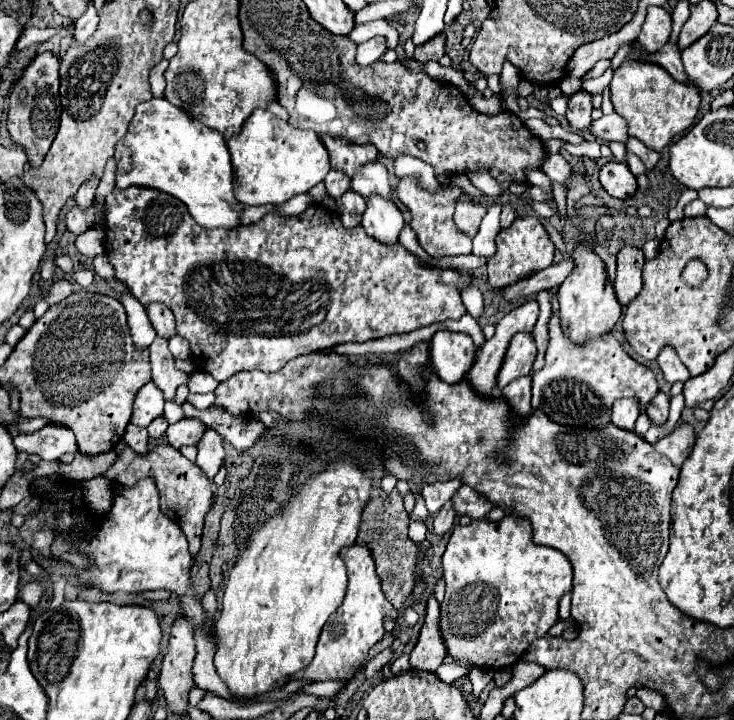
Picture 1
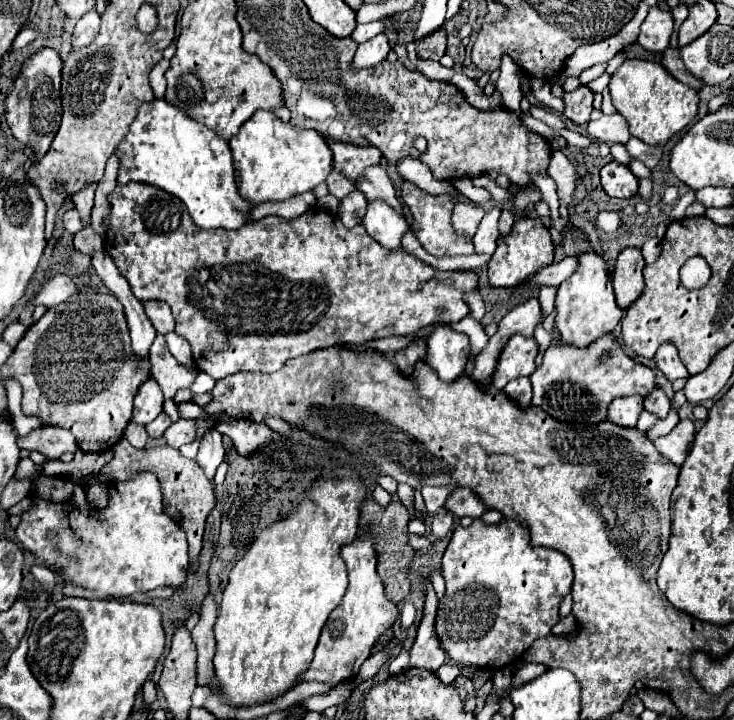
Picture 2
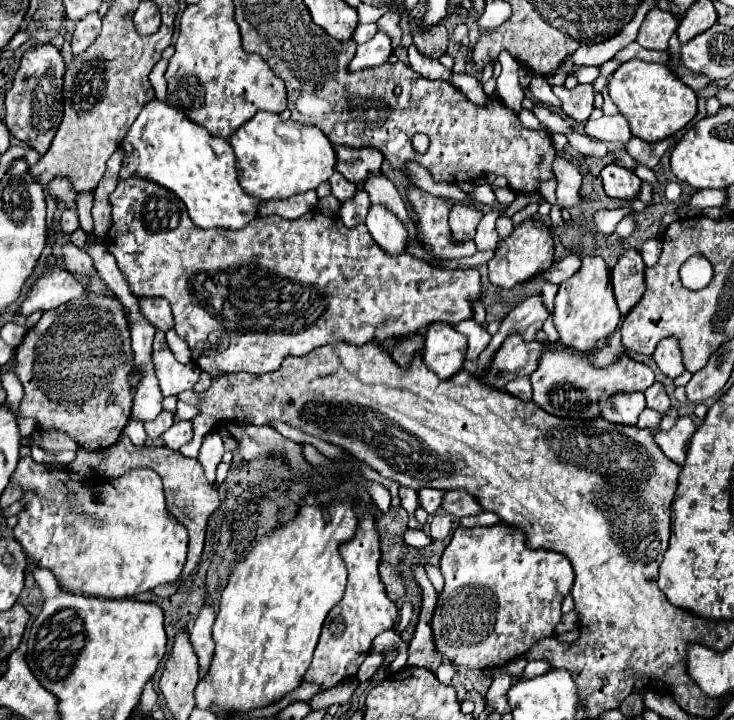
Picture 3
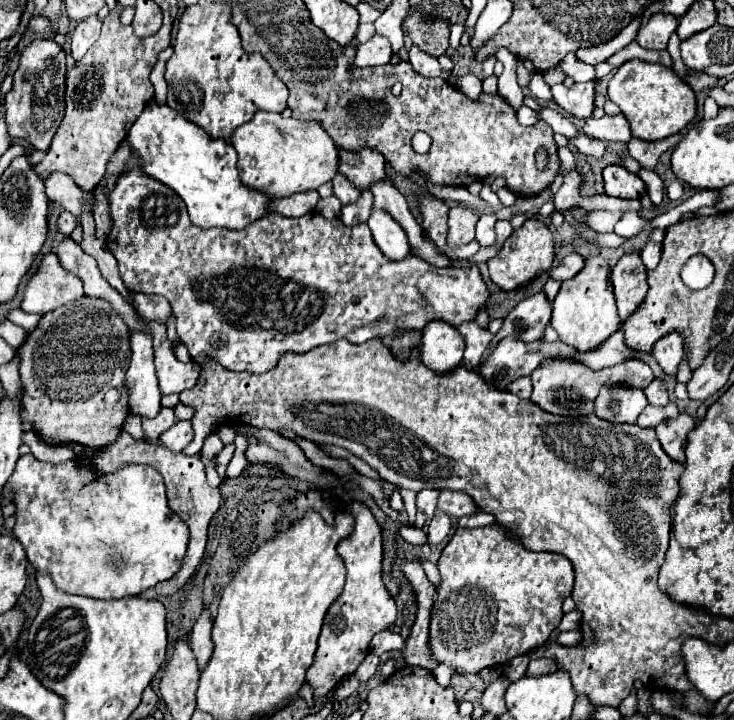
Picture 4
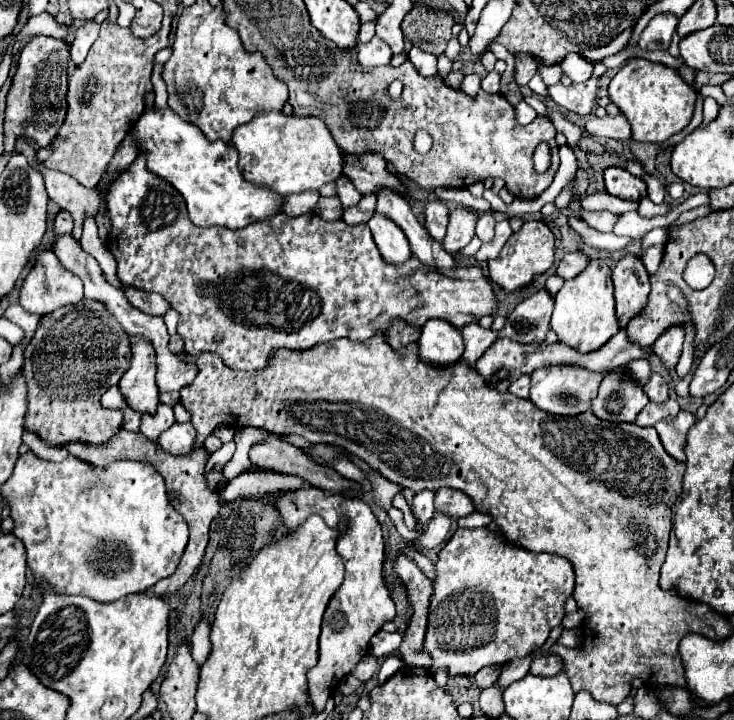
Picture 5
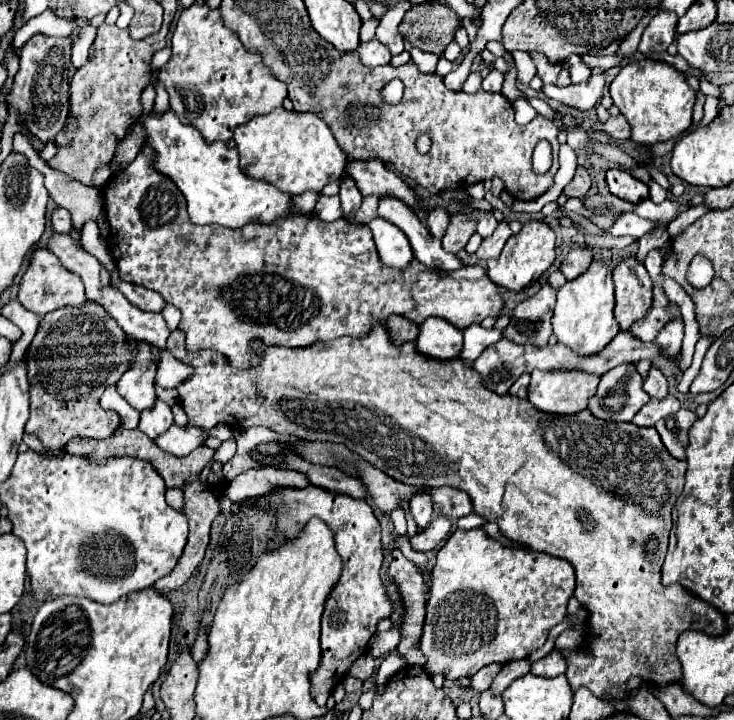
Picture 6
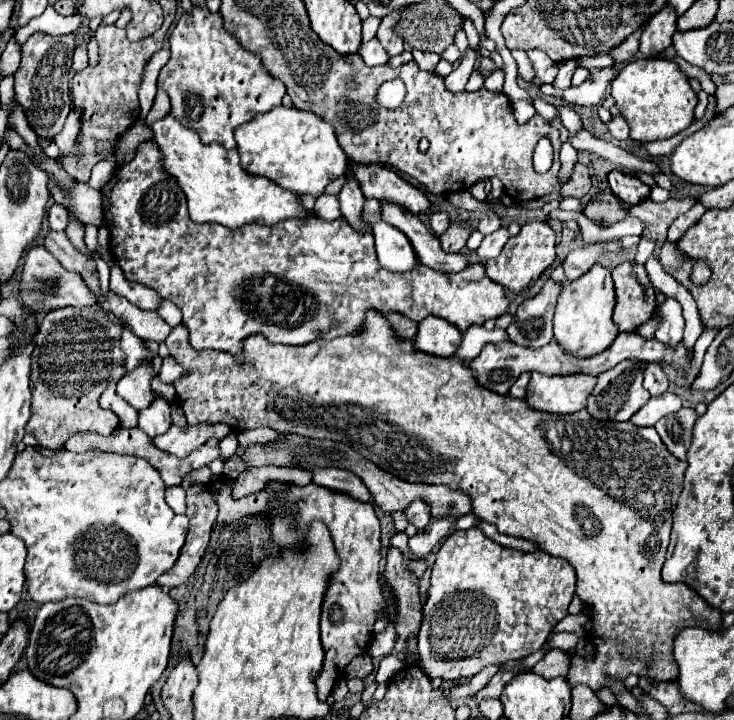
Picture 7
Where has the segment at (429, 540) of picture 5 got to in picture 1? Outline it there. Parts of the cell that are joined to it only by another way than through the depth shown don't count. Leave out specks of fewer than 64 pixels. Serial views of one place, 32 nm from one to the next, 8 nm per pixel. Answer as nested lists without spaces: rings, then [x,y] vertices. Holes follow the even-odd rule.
[[[448,500],[448,502],[438,510],[438,514],[434,516],[434,532],[436,532],[436,534],[446,534],[448,530],[452,529],[454,520],[456,520],[456,510],[452,508],[452,500]]]

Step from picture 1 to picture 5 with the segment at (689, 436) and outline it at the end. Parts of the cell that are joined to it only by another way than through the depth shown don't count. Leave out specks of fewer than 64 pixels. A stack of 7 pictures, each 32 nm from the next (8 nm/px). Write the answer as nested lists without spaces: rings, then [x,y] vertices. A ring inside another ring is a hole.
[[[680,410],[680,414],[676,418],[664,418],[656,424],[664,450],[678,462],[686,462],[686,454],[684,454],[686,432],[694,426],[694,422],[696,422],[694,414]]]

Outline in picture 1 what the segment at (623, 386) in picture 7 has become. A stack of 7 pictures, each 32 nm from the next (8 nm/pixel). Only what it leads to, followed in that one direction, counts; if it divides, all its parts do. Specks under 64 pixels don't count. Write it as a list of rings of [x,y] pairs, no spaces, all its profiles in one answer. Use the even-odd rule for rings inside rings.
[[[616,400],[616,406],[612,406],[612,422],[622,428],[632,432],[634,430],[634,422],[638,418],[638,408],[636,408],[636,400]]]

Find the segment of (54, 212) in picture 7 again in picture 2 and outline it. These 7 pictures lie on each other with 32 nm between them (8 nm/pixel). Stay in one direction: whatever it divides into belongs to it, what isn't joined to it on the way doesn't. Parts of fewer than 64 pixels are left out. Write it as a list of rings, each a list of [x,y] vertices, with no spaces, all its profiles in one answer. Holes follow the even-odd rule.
[[[68,210],[68,212],[64,214],[64,228],[66,228],[70,234],[76,234],[76,232],[80,232],[80,230],[84,228],[84,222],[82,222],[78,210]]]

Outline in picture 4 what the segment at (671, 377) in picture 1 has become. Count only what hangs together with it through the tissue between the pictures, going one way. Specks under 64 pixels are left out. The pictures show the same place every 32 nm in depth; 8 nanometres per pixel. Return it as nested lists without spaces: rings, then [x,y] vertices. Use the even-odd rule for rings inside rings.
[[[672,332],[672,336],[664,336],[656,342],[654,348],[654,358],[660,364],[660,368],[664,370],[664,374],[668,376],[676,376],[678,374],[678,366],[682,362],[684,356],[684,348],[680,344],[680,336],[676,336],[676,332]]]

